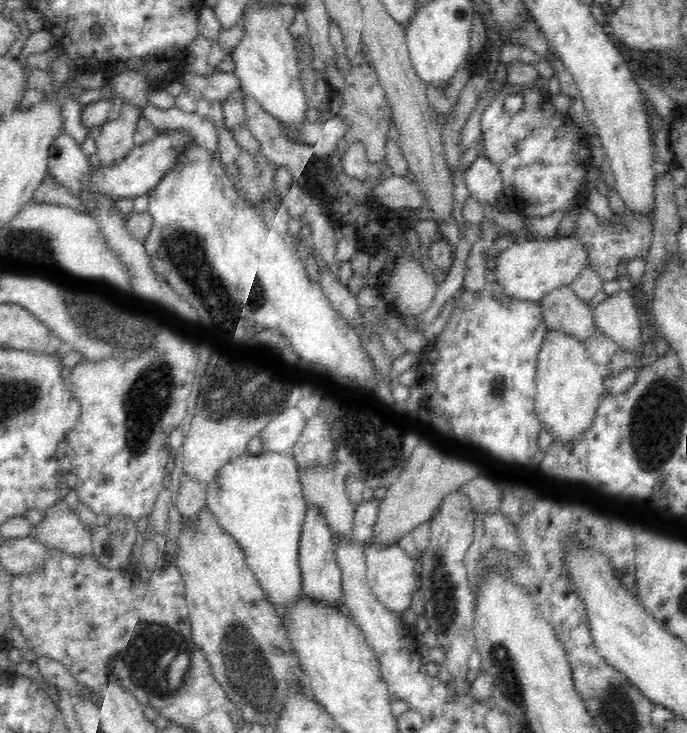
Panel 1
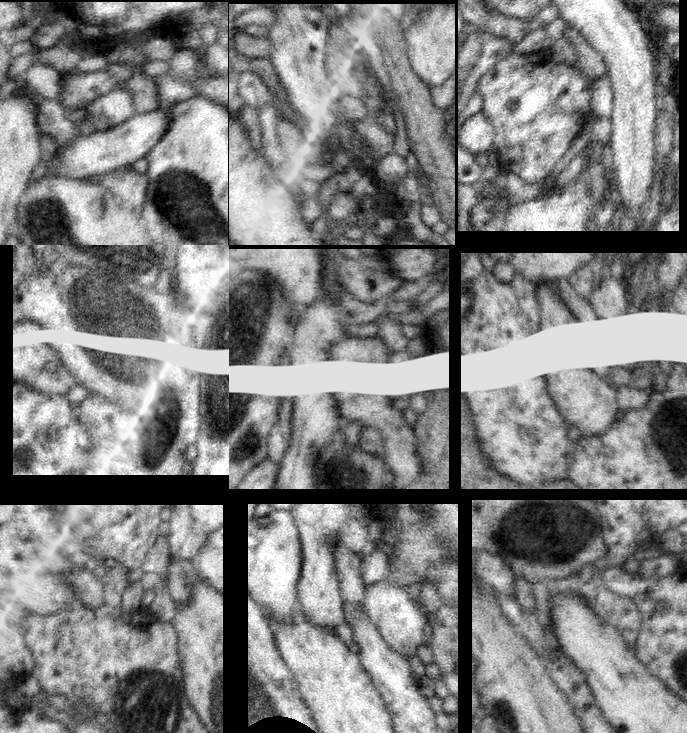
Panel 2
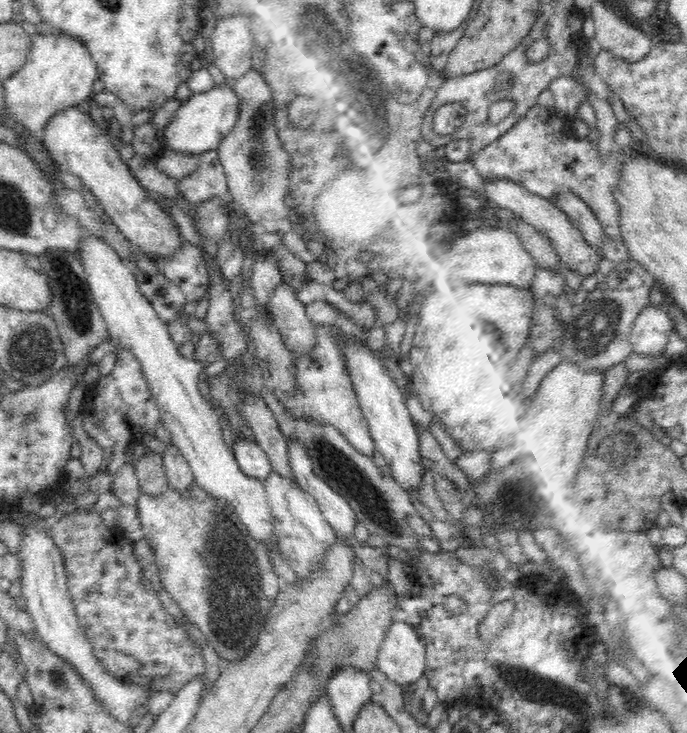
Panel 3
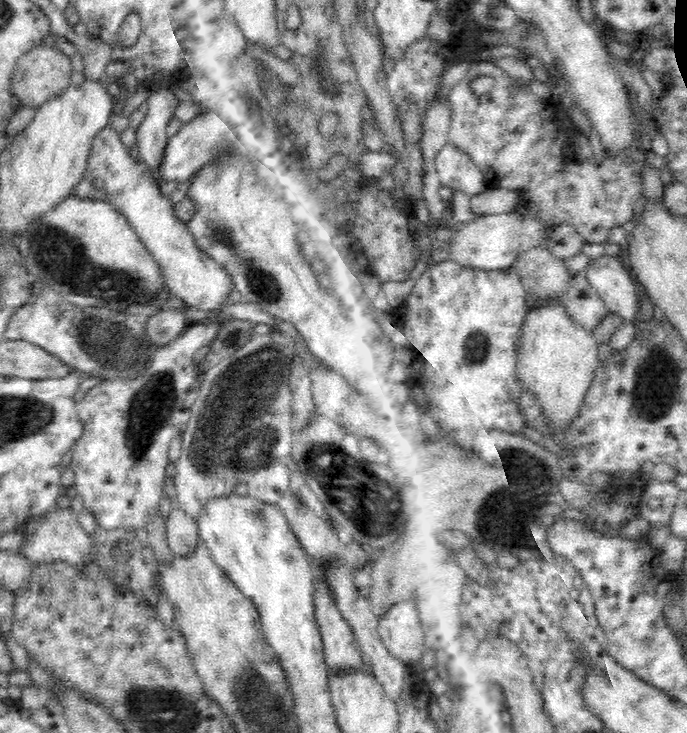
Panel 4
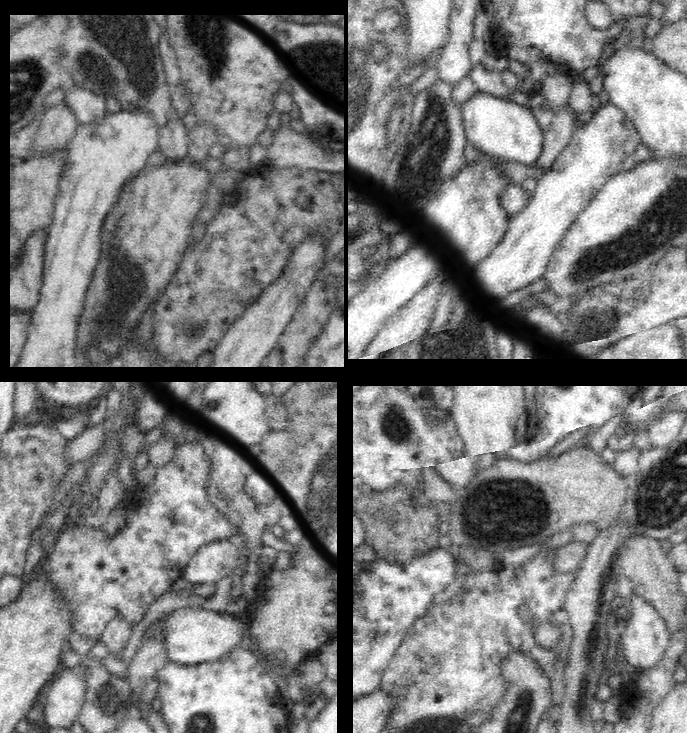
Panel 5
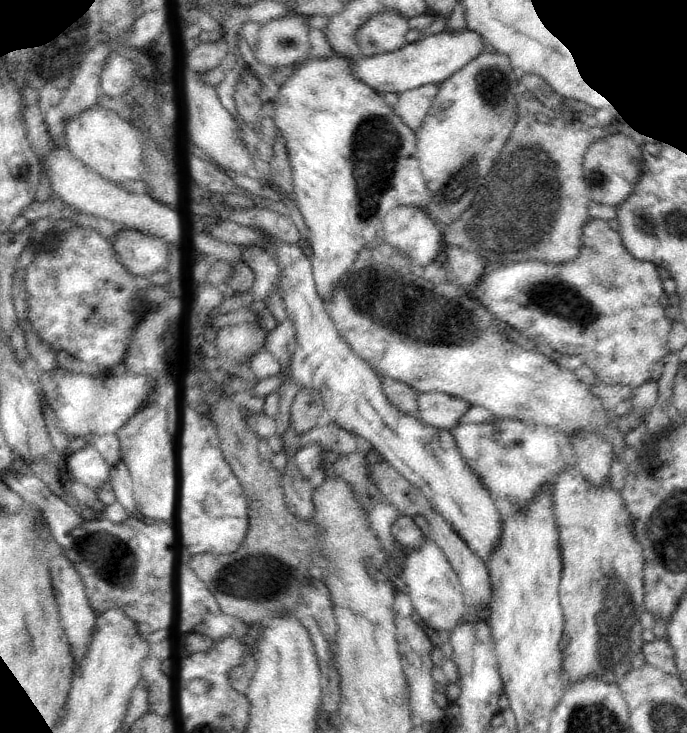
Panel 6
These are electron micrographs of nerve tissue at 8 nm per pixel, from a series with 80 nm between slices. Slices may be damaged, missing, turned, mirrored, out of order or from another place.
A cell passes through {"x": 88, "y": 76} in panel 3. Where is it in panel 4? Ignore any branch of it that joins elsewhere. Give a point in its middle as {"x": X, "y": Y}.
{"x": 52, "y": 156}

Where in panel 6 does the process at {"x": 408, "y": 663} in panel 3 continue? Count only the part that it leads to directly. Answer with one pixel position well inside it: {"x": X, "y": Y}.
{"x": 431, "y": 585}

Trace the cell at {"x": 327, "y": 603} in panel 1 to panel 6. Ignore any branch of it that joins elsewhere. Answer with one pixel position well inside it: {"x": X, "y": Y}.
{"x": 352, "y": 394}

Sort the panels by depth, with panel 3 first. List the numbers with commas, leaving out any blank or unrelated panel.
3, 5, 4, 1, 2, 6

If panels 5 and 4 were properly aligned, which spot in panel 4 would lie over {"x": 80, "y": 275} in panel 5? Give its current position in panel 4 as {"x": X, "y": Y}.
{"x": 290, "y": 659}

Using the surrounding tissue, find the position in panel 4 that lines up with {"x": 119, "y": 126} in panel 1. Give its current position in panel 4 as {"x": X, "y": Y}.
{"x": 152, "y": 118}

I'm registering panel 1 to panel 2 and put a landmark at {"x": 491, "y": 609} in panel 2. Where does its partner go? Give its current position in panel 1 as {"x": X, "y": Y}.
{"x": 487, "y": 545}

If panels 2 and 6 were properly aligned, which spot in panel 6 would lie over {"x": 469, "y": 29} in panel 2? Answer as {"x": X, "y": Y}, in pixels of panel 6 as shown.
{"x": 65, "y": 167}

